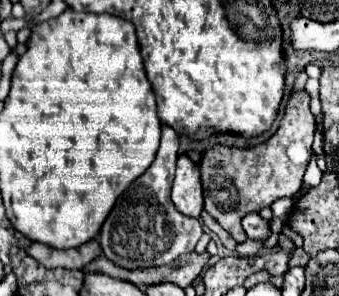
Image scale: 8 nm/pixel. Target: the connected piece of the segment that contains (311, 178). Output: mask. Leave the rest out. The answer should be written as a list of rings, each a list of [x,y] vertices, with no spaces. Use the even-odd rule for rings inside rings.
[[[313,153],[309,162],[309,166],[307,166],[307,172],[305,172],[305,176],[303,176],[303,186],[309,186],[309,188],[313,188],[313,186],[317,186],[317,184],[321,182],[321,176],[323,176],[323,172],[319,170],[316,160],[317,156]]]

